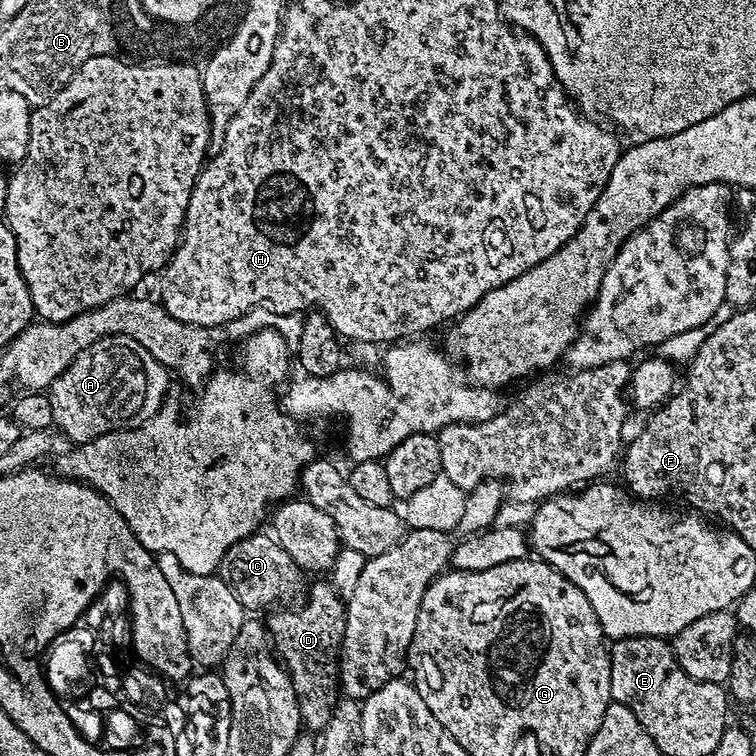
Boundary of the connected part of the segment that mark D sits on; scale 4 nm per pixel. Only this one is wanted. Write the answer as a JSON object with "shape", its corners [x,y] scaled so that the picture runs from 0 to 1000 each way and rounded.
{"shape":[[[429,770],[429,772],[415,771],[406,779],[406,790],[401,798],[396,800],[390,807],[365,807],[358,811],[360,816],[353,816],[352,824],[354,828],[354,840],[360,844],[362,853],[362,861],[372,878],[376,880],[381,886],[381,896],[386,899],[386,906],[392,914],[392,927],[397,930],[397,950],[403,964],[418,963],[418,966],[427,966],[429,962],[437,955],[439,948],[439,940],[444,937],[447,930],[447,874],[450,872],[450,853],[455,851],[455,835],[458,833],[458,817],[460,811],[458,808],[458,794],[456,790],[451,788],[443,778],[439,776],[438,771]]]}

